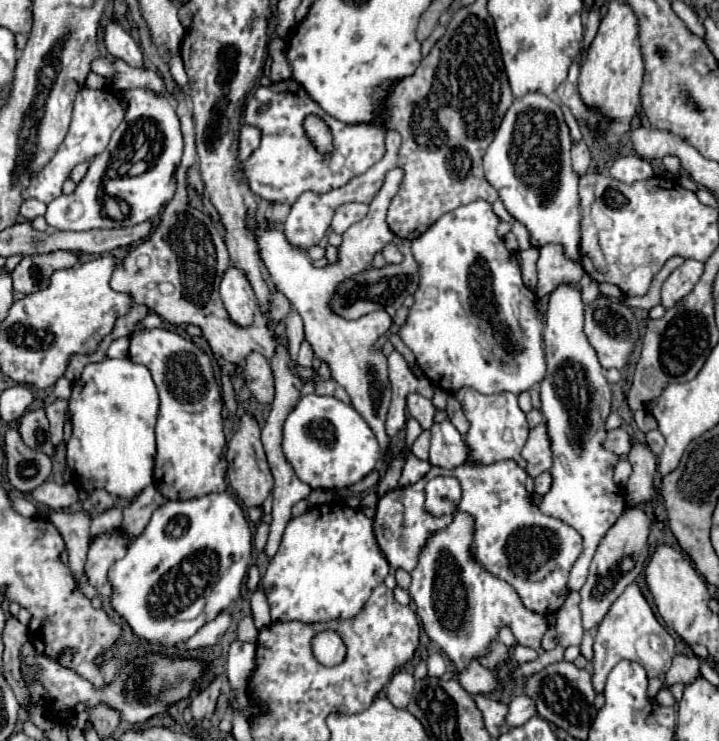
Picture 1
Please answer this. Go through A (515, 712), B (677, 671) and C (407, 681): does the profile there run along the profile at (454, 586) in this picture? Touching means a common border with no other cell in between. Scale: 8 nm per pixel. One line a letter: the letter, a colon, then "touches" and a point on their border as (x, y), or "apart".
A: apart
B: apart
C: apart

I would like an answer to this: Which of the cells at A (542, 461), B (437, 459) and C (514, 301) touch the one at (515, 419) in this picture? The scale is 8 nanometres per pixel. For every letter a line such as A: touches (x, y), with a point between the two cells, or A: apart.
A: touches (522, 448)
B: touches (467, 448)
C: touches (485, 393)

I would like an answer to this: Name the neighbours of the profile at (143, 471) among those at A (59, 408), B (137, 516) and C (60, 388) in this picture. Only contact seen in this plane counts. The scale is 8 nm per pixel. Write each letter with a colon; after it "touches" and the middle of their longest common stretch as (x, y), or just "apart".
A: touches (68, 411)
B: touches (141, 492)
C: touches (71, 391)

